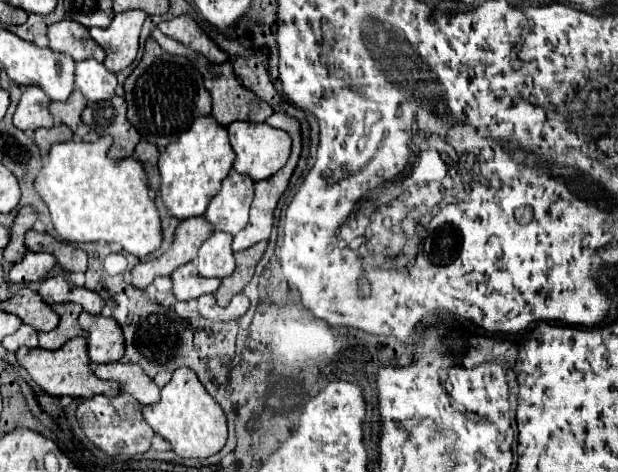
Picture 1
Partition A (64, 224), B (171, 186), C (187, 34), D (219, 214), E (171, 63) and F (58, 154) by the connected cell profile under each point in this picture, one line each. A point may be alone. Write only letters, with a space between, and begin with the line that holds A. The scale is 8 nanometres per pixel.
A F
B
C
D
E

